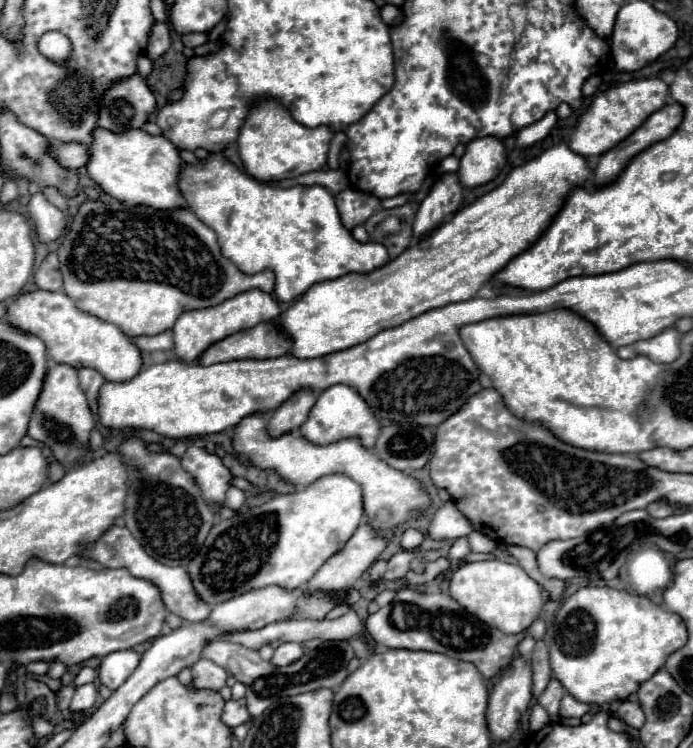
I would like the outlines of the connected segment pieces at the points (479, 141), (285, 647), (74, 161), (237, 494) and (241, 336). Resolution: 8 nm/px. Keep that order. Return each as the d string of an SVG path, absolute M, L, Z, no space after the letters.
M493 136L475 138L473 142L467 144L457 176L461 186L475 188L491 182L501 172L503 166L505 166L505 148L501 140Z
M285 642L281 646L275 648L275 654L271 658L271 662L275 666L289 666L293 662L297 662L297 658L303 656L303 646L295 644L295 642Z
M79 142L51 144L49 154L51 154L63 168L69 168L69 170L77 170L77 168L85 166L85 162L87 162L87 148L85 148L85 144L79 144Z
M229 488L229 490L227 490L227 496L225 496L225 506L237 512L237 510L243 506L245 498L247 498L247 496L245 496L243 490L239 490L239 488Z
M271 322L257 324L247 330L239 330L215 344L211 344L197 362L211 366L215 362L231 360L263 360L285 356L291 348L291 340L275 328Z

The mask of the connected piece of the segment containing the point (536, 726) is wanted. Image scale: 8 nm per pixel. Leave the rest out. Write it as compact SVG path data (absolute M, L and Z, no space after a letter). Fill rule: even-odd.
M533 704L531 716L529 716L529 730L531 730L531 732L537 732L537 730L541 730L547 722L549 722L549 714L547 714L539 704Z

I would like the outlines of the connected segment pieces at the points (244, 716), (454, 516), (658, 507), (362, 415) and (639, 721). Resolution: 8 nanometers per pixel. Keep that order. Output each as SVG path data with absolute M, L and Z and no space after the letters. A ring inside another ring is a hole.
M229 700L225 702L223 714L221 714L221 722L225 722L225 726L229 728L237 728L239 724L245 724L249 720L249 710L245 700Z
M453 500L443 502L443 506L435 510L427 528L427 536L433 540L455 540L461 536L469 536L471 532L473 524L457 510Z
M661 500L661 502L649 504L649 506L647 506L647 512L649 512L651 516L655 516L655 518L665 518L665 516L671 516L671 514L675 512L675 506L669 504L669 502L665 502L665 500Z
M335 384L325 388L315 406L311 408L307 420L301 424L299 434L309 438L309 442L317 442L317 444L329 444L329 442L337 442L341 438L361 438L365 448L373 448L375 440L379 436L379 422L373 416L373 412L369 410L369 404L361 398L361 394L357 394L357 390L353 390L347 384Z
M623 700L621 706L617 708L617 716L631 728L641 728L645 724L645 714L637 702Z

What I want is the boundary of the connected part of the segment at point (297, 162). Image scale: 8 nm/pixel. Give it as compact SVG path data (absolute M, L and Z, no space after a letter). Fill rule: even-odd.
M263 100L251 106L251 114L239 132L237 146L245 170L261 182L271 182L297 178L301 174L325 168L331 138L333 132L327 126L307 128L295 122L277 100Z

